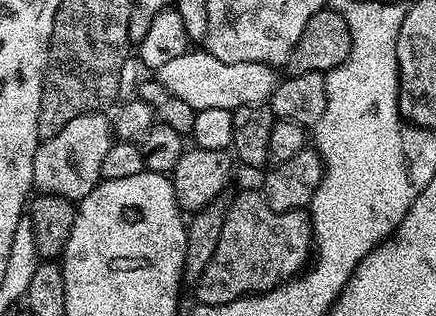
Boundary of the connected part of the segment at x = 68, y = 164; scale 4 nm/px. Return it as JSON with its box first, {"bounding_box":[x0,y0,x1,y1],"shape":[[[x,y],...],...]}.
{"bounding_box":[33,113,113,200],"shape":[[[107,113],[83,114],[70,120],[62,132],[43,139],[37,146],[33,187],[42,194],[57,194],[73,200],[86,197],[102,180],[102,160],[106,152],[110,152],[113,141],[112,124]]]}

